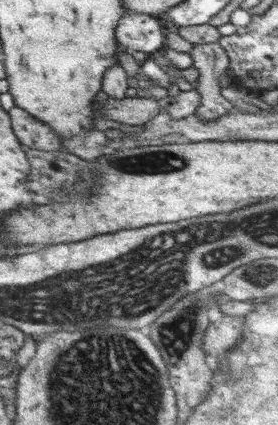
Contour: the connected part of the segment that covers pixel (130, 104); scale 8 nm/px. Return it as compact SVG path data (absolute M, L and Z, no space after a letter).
M108 98L104 103L93 101L93 110L100 109L108 119L126 123L127 125L143 126L151 121L158 113L161 107L157 100L153 98Z

